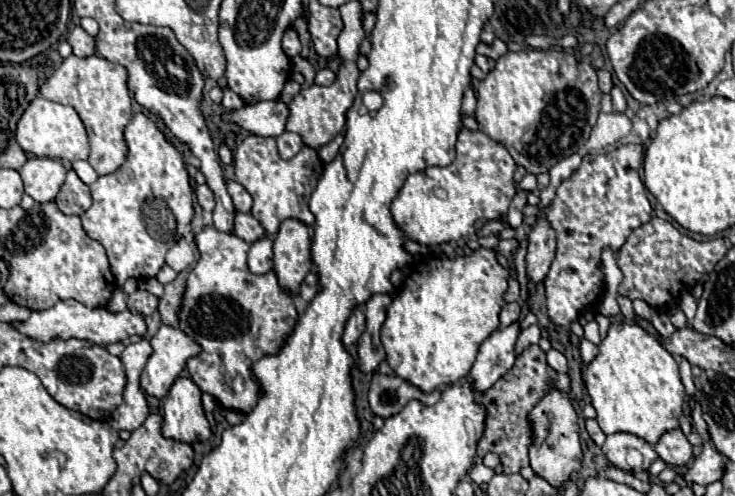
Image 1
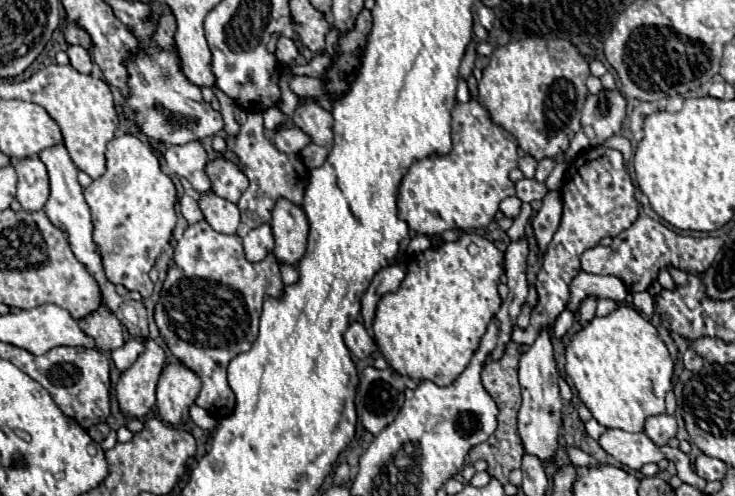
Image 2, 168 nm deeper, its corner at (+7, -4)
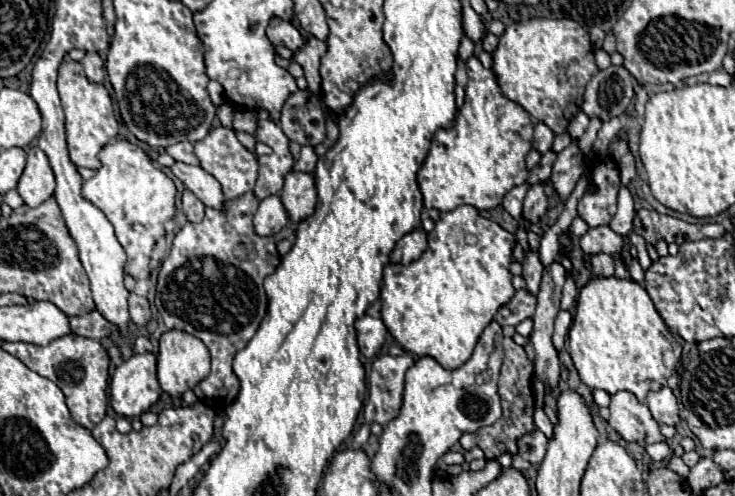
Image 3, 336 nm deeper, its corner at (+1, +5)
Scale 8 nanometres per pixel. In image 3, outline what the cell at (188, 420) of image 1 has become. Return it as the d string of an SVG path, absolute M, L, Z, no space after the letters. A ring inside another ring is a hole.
M166 330L160 336L158 346L158 382L170 396L182 396L184 390L194 388L210 374L210 352L200 338L186 334L184 330Z

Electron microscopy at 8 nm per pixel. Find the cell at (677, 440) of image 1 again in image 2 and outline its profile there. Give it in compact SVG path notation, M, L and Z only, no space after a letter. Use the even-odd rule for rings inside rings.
M654 415L646 419L644 433L656 443L656 445L668 445L672 437L676 437L676 419L670 415Z

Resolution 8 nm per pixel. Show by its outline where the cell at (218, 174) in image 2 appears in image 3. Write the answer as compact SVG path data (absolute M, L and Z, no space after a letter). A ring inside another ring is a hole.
M224 126L212 128L210 134L208 134L204 140L194 142L194 154L196 154L196 158L200 160L200 166L220 182L222 192L224 192L224 196L226 196L228 200L238 198L238 196L242 196L242 194L254 190L256 176L258 176L258 160L256 160L256 154L248 152L248 150L238 142L234 130L224 128Z

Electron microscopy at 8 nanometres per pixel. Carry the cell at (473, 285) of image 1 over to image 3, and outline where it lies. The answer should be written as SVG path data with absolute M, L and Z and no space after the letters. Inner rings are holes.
M458 206L452 212L442 212L434 230L428 234L428 250L412 264L388 264L384 268L382 284L382 322L392 332L396 342L404 350L416 356L432 356L444 368L454 370L462 366L482 330L492 322L494 314L502 304L514 296L510 262L514 250L514 234L500 228L496 222L480 216L474 206Z

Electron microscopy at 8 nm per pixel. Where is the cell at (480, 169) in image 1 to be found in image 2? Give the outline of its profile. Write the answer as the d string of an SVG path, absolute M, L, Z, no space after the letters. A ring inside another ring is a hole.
M474 99L470 103L456 103L452 111L452 151L446 157L434 155L430 159L416 161L408 173L404 175L400 189L398 189L398 217L408 223L408 229L426 237L440 235L448 229L452 231L474 231L486 227L496 211L498 205L514 195L514 183L508 179L508 173L518 165L518 145L516 139L506 133L502 127L494 125L486 113L486 109Z

